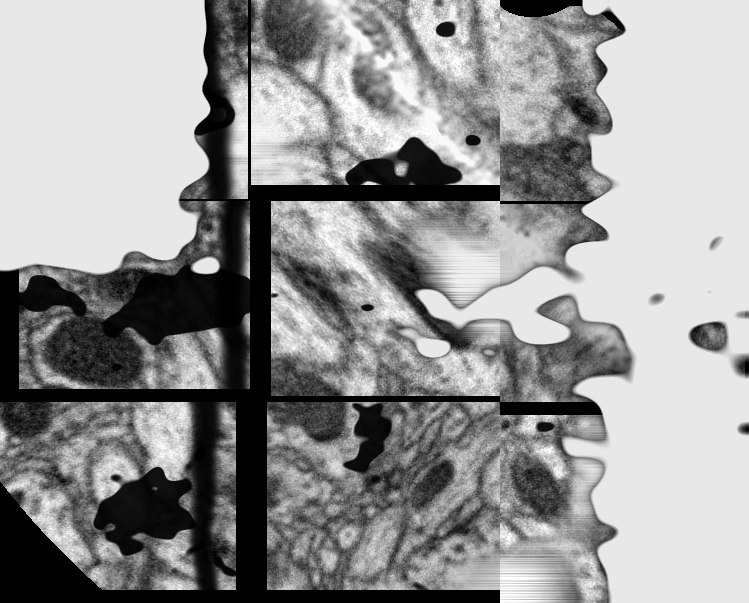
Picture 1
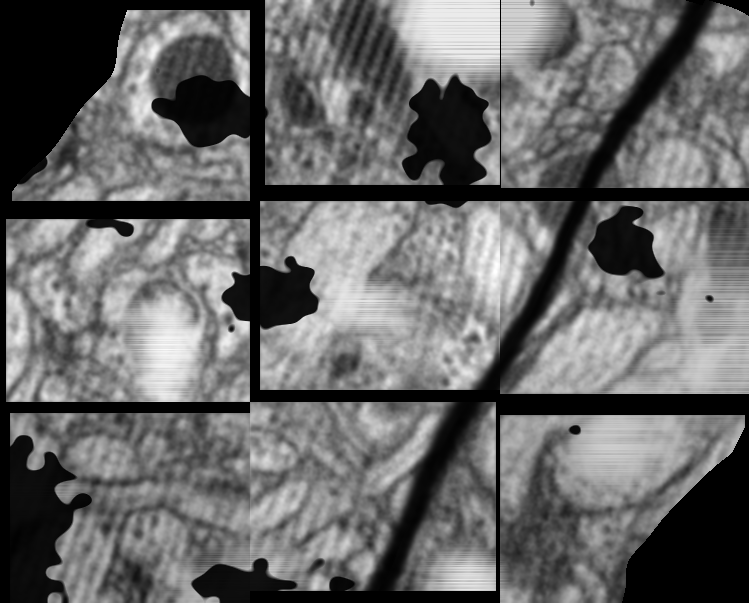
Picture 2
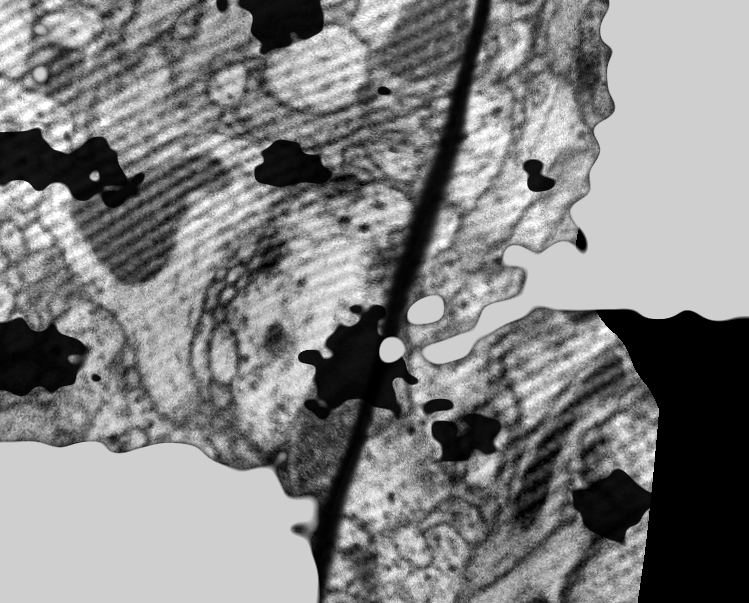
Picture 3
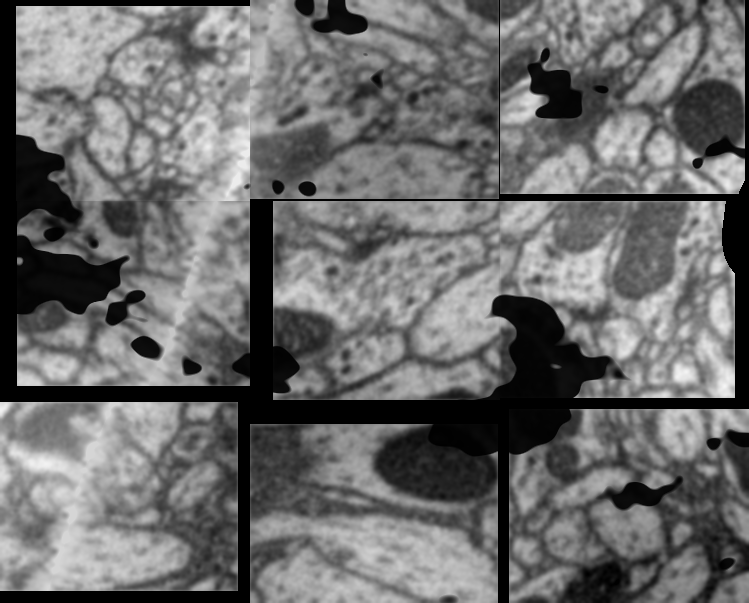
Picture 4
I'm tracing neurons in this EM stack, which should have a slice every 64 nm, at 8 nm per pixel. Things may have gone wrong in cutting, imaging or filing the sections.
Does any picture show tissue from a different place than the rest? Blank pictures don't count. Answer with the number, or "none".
3

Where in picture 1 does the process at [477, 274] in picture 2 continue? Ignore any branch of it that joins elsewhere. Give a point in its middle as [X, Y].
[269, 109]

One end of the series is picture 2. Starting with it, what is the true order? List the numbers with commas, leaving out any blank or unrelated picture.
2, 4, 1

